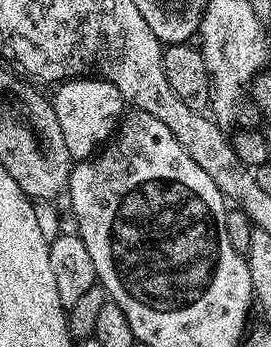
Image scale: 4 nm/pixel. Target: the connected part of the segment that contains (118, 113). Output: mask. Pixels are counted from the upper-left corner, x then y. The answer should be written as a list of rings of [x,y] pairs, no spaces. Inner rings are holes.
[[[81,77],[65,81],[59,86],[56,97],[51,98],[52,110],[58,115],[58,127],[62,127],[62,139],[66,141],[66,151],[73,159],[83,159],[93,156],[115,133],[117,124],[125,112],[124,96],[108,81],[101,81],[99,77]]]

